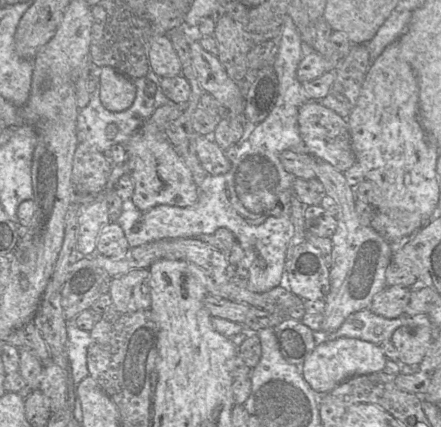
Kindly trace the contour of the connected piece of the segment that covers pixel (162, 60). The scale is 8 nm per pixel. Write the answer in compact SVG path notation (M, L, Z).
M167 35L152 40L148 57L150 69L158 77L176 77L182 72L180 58Z

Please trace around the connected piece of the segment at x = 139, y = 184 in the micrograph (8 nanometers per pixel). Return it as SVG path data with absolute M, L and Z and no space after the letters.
M139 129L127 140L125 149L126 162L134 180L131 200L143 214L157 205L191 207L198 202L200 189L191 171L168 143L162 131L144 132Z

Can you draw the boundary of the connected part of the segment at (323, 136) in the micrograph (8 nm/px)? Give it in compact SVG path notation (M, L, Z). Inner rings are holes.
M309 101L299 108L298 127L306 152L315 159L331 164L340 172L345 172L357 162L352 149L347 118L323 106L320 101Z

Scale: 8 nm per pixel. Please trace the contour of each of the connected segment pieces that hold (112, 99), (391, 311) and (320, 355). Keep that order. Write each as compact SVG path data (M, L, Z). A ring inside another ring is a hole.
M110 66L100 68L99 97L111 112L128 109L136 98L136 87L131 79Z
M387 286L376 294L370 305L370 310L385 318L397 318L406 314L412 288L402 286Z
M339 337L334 340L319 340L302 364L301 373L317 394L325 395L351 377L384 372L386 361L379 345L356 338Z

